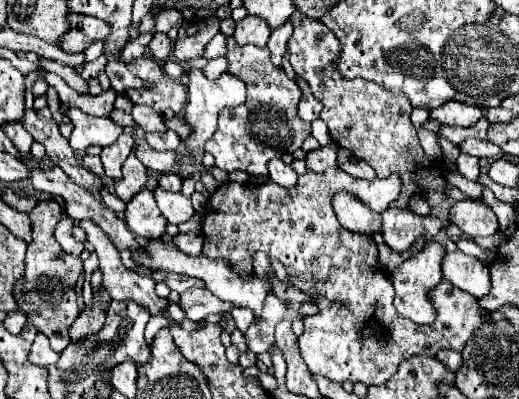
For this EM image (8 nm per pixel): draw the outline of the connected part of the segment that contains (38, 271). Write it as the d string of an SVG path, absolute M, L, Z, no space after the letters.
M40 201L34 211L30 213L32 219L32 243L28 245L26 255L26 273L20 283L16 283L20 289L16 289L16 301L20 309L28 315L28 321L50 339L50 345L54 351L64 351L70 343L68 331L70 325L78 317L78 291L76 281L82 273L82 261L80 257L68 257L60 245L54 239L54 227L62 217L62 207L56 201Z

